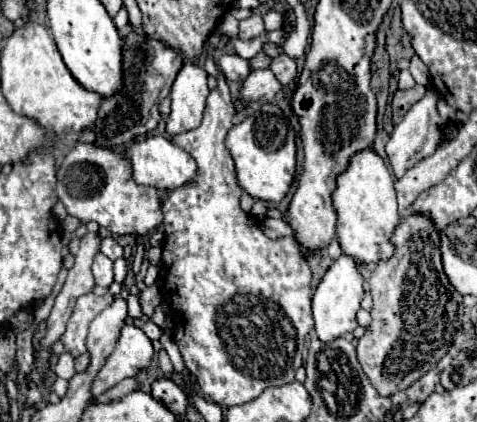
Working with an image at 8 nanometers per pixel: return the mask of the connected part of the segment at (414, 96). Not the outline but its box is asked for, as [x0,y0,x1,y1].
[391,86,425,124]

